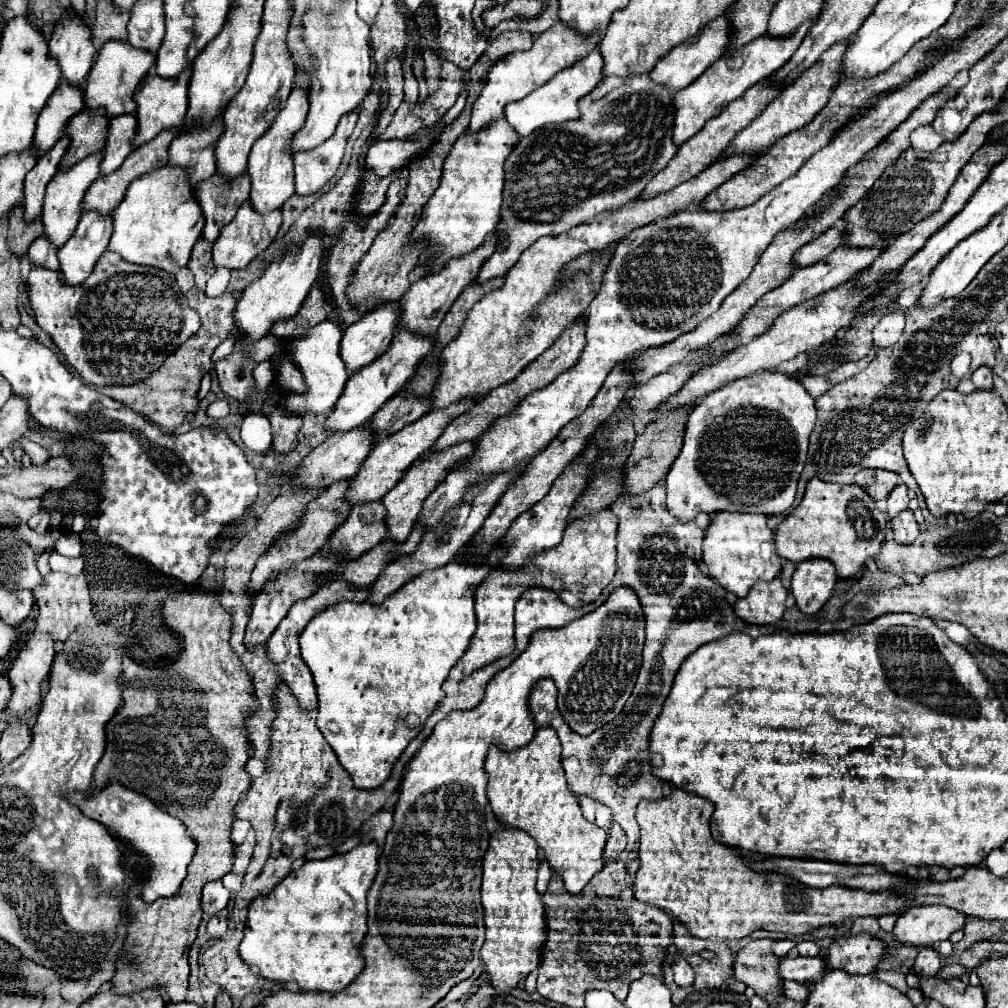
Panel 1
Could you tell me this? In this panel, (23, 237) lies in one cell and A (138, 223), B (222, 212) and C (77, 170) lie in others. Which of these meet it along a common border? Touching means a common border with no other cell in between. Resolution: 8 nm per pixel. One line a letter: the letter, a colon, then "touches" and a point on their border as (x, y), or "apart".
A: apart
B: apart
C: touches (42, 223)

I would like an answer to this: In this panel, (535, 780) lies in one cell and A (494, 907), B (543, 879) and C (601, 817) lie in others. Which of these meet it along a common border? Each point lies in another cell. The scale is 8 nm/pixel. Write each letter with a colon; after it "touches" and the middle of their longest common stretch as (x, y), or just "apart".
A: touches (528, 835)
B: touches (548, 865)
C: touches (587, 819)

